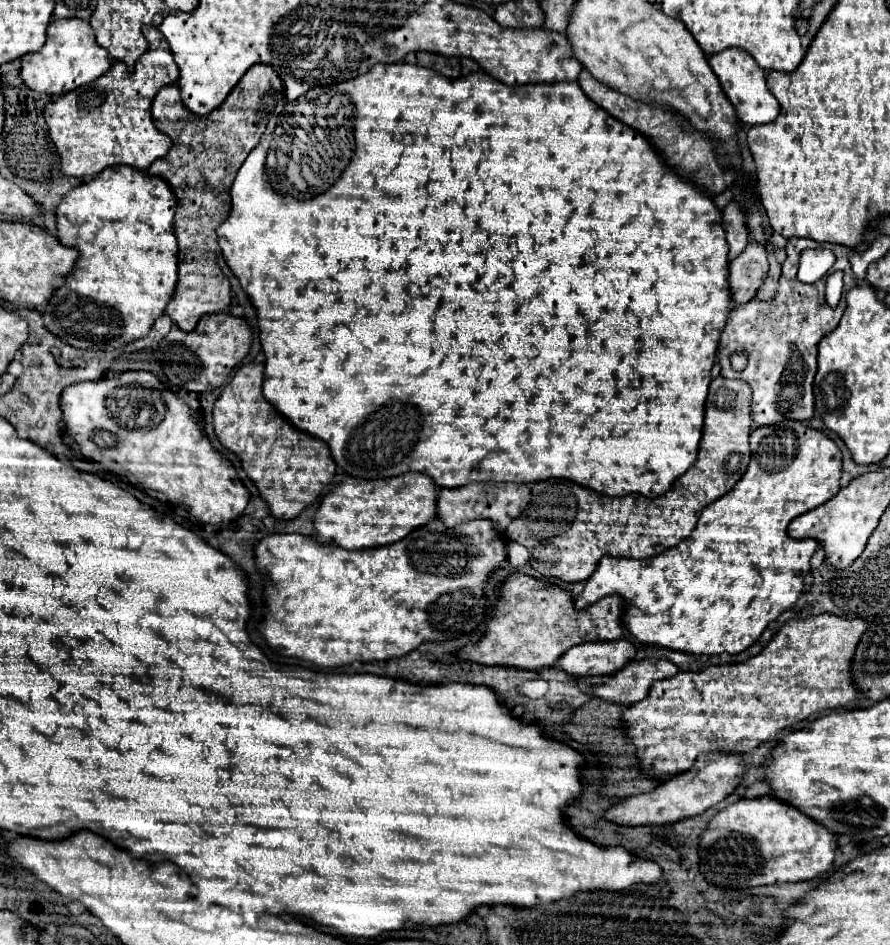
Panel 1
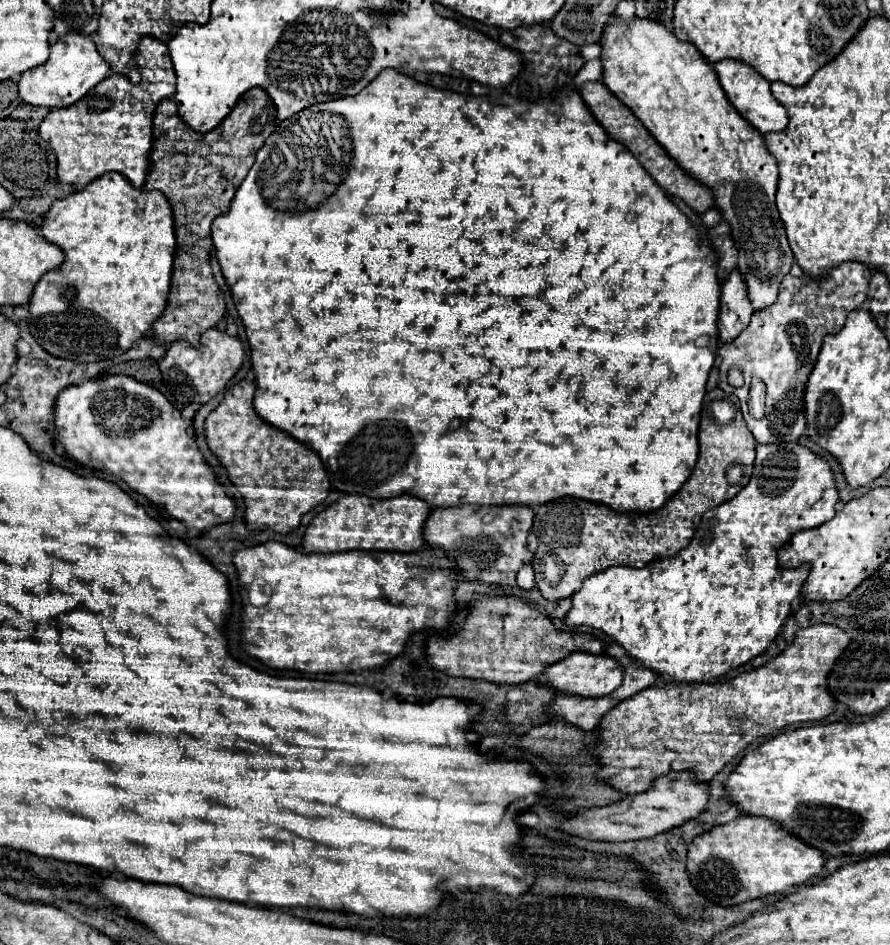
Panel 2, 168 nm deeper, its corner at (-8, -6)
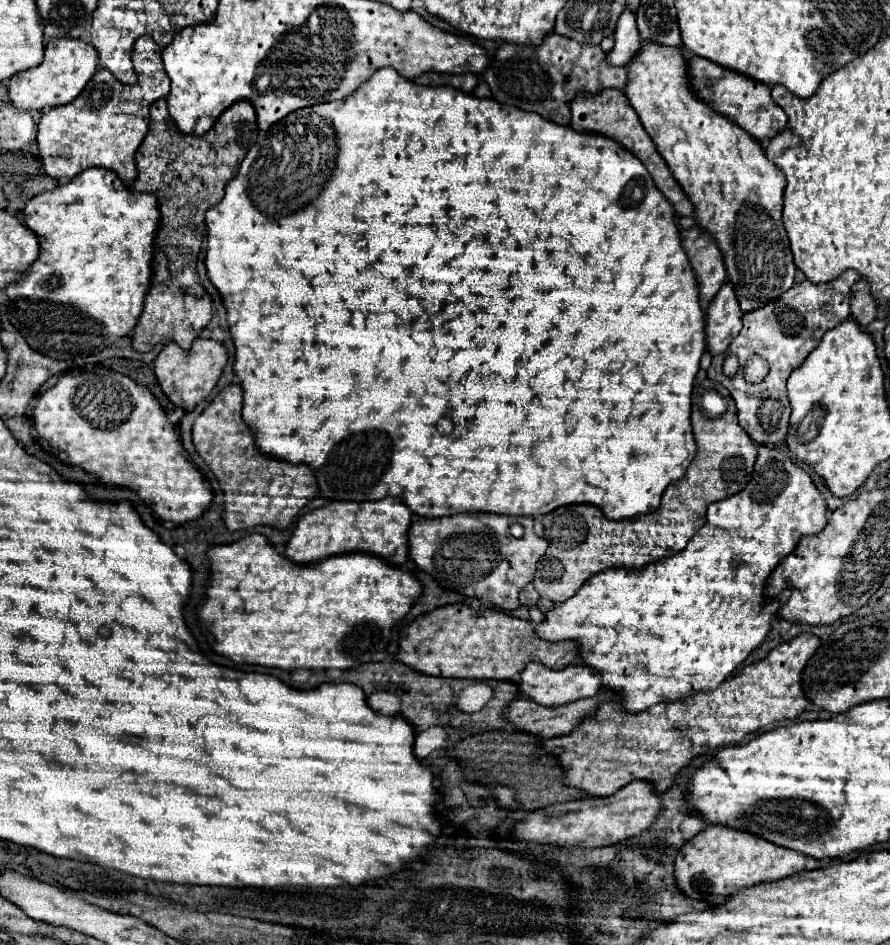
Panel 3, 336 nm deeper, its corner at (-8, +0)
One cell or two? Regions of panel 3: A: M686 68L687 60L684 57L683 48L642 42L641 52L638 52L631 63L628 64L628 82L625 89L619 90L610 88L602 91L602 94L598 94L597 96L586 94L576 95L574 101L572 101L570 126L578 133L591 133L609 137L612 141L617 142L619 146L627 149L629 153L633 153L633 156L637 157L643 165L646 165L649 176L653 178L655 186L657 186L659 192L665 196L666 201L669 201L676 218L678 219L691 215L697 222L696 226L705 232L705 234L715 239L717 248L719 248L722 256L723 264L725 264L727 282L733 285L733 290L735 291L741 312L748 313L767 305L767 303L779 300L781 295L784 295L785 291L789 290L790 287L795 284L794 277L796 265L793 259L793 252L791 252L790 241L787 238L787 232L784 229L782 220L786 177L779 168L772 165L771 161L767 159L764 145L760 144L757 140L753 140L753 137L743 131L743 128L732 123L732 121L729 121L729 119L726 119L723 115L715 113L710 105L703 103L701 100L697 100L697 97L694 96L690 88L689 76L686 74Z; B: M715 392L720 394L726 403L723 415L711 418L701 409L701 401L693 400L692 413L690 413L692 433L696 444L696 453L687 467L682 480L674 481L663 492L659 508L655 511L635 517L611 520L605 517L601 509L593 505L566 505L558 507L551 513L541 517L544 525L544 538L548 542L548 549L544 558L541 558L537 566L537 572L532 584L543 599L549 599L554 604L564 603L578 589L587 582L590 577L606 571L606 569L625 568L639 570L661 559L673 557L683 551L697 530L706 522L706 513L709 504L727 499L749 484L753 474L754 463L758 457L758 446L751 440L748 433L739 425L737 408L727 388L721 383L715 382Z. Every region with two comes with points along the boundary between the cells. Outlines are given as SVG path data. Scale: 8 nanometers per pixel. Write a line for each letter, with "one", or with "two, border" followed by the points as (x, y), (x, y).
A: two, border (624, 90), (656, 151), (691, 203), (692, 216)
B: one

